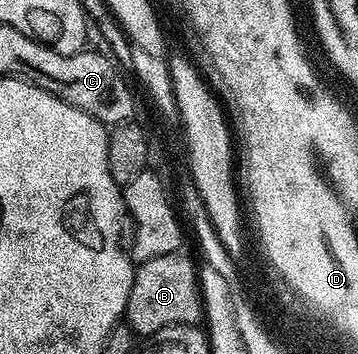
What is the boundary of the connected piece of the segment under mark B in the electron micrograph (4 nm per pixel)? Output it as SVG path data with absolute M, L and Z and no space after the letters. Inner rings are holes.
M185 253L160 255L140 264L133 272L131 293L123 316L129 330L138 336L148 337L176 323L200 324L203 319L203 302L198 272Z

